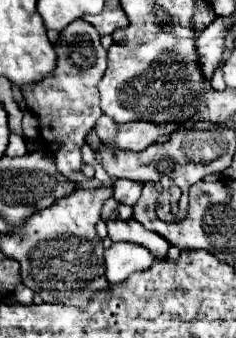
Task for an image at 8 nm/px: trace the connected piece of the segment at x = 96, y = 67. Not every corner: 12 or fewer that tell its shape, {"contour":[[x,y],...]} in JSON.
{"contour":[[75,20],[55,44],[53,78],[25,90],[45,150],[77,190],[81,146],[103,114],[107,50]]}

